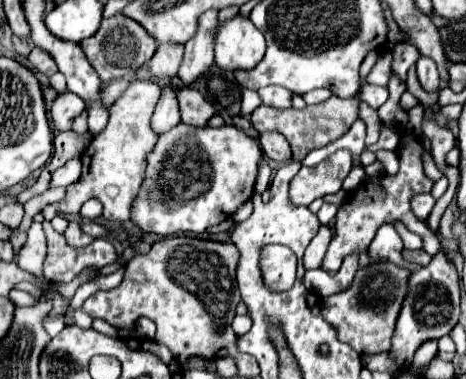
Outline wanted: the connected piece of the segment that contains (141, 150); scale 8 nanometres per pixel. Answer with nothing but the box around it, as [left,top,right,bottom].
[42,79,160,221]

